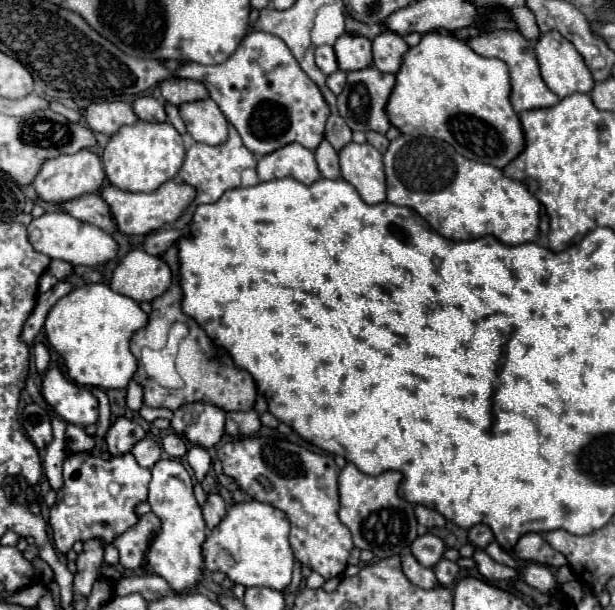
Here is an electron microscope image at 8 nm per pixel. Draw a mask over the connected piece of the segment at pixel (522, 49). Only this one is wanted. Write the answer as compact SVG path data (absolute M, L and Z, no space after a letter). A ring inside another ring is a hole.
M481 30L481 34L465 40L465 44L481 56L493 56L503 60L509 66L511 76L511 104L515 112L533 110L533 108L547 108L559 102L559 96L553 94L539 74L539 66L535 60L535 52L529 40L525 40L517 30Z

